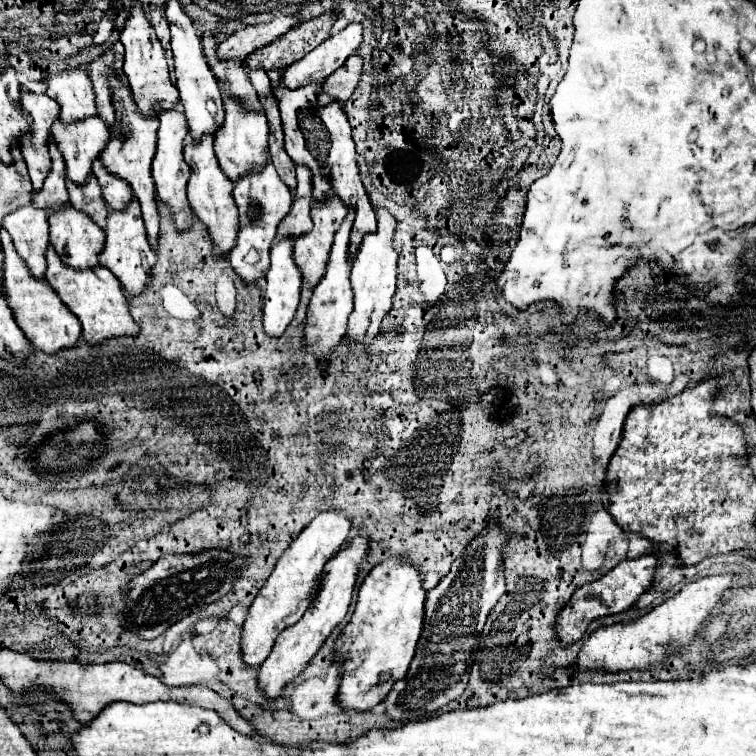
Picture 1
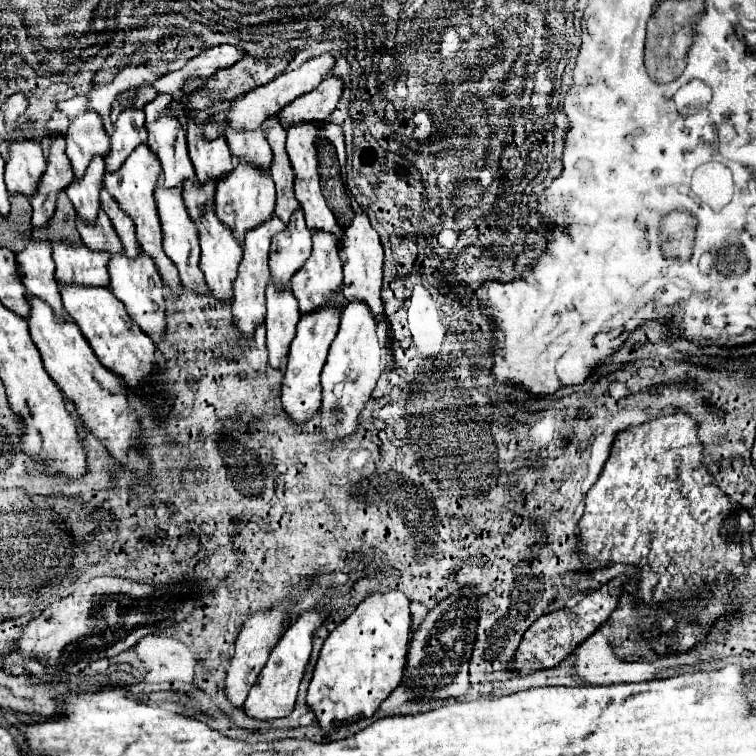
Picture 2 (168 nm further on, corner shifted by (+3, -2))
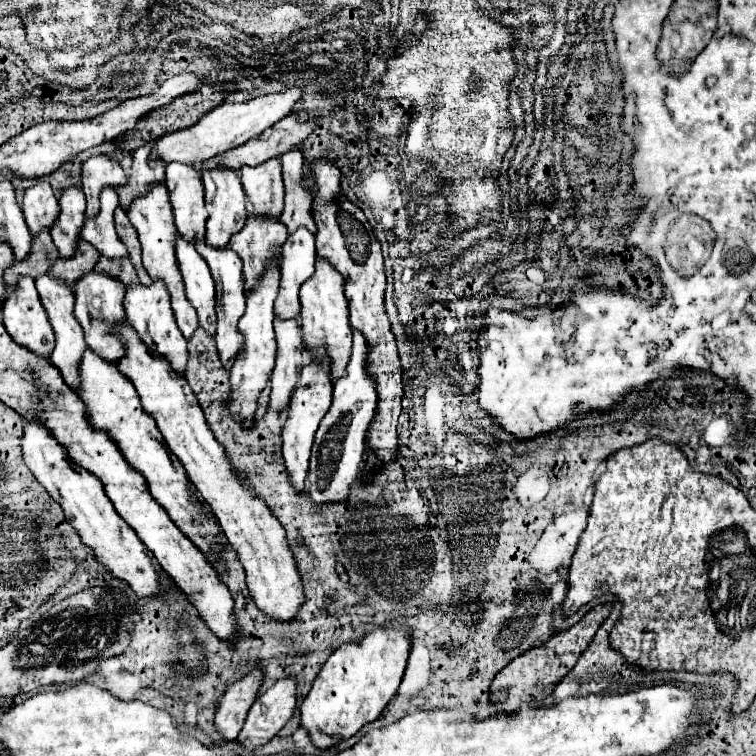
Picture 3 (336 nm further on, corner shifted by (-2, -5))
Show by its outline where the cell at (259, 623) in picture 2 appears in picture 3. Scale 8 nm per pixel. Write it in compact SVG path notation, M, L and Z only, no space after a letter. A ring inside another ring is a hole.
M255 667L253 671L245 673L239 681L235 681L231 687L227 687L215 713L215 729L223 735L223 739L237 739L245 723L245 715L255 703L261 683L263 671Z

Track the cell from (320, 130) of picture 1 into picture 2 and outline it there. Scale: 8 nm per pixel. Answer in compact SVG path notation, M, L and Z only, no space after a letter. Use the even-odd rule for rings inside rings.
M306 122L306 126L292 126L288 132L286 150L296 174L296 198L304 210L308 228L332 232L338 238L338 254L344 266L344 298L348 302L358 300L368 304L378 322L388 322L380 300L384 250L376 230L370 226L368 216L362 212L362 208L346 188L346 148L342 128L328 122Z

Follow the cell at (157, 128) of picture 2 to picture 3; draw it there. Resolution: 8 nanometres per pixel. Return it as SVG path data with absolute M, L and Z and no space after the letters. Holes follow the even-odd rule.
M167 163L165 185L169 189L173 205L175 227L189 243L193 243L195 237L205 235L205 219L207 219L201 173L193 165Z

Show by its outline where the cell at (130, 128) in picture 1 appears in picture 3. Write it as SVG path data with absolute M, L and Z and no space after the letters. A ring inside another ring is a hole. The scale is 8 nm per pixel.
M151 183L147 193L139 195L135 201L131 201L131 205L127 207L127 217L139 233L139 241L141 241L141 249L143 249L143 267L147 269L151 279L165 281L169 295L171 295L171 307L173 307L177 325L179 325L181 333L185 335L185 339L189 339L195 333L199 321L197 321L195 307L185 297L185 285L183 285L181 271L179 271L179 265L175 259L173 245L175 245L177 229L173 225L173 209L169 203L169 193L167 193L165 183Z

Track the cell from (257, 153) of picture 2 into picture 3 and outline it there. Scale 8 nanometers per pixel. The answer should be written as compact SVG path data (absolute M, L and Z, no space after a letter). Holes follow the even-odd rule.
M279 159L265 161L263 165L243 165L241 183L255 215L267 213L279 217L283 211L283 177Z

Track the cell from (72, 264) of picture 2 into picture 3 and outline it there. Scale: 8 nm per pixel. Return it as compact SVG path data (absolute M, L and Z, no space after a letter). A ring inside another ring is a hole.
M89 271L79 281L75 281L73 293L75 293L75 317L83 327L87 345L105 361L115 363L125 355L125 351L123 351L123 343L111 337L109 329L113 323L119 323L125 319L125 311L123 311L125 285L121 281L115 281L115 277L107 277L107 273Z

